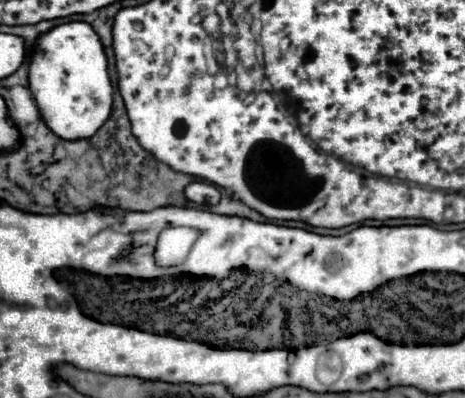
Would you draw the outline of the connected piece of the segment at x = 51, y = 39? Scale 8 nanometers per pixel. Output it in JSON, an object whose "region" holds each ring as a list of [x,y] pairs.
{"region":[[[63,23],[37,39],[37,49],[29,65],[29,89],[49,129],[63,139],[89,139],[107,121],[113,105],[113,87],[107,73],[107,57],[103,45],[89,23]]]}

